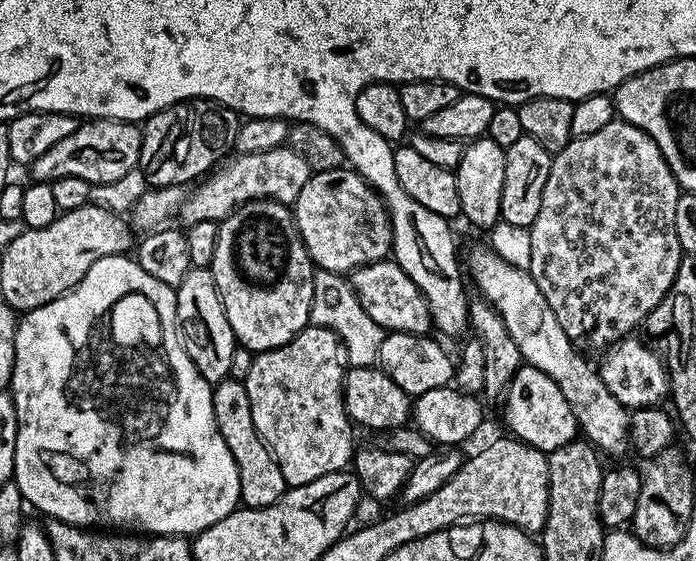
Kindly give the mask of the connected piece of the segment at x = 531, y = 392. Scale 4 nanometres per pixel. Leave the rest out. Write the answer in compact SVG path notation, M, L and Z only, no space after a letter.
M524 364L508 383L508 391L502 397L504 404L504 420L513 437L529 444L531 448L539 452L549 453L558 450L558 446L566 446L566 442L577 439L578 425L574 410L570 408L570 402L566 402L562 390L542 370L534 366Z

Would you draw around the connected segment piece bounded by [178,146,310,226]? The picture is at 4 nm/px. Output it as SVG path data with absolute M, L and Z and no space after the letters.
M287 146L233 155L227 163L217 167L211 175L195 185L196 193L193 196L191 193L180 207L179 223L187 226L194 222L211 220L219 222L229 216L234 209L251 200L277 200L280 204L295 205L309 175L310 169L306 158L302 158L294 149Z

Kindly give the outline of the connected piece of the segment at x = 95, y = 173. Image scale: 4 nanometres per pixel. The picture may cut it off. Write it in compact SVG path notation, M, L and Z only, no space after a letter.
M88 118L80 123L74 134L50 146L46 154L38 154L30 166L31 179L51 182L58 178L86 178L92 185L117 182L124 174L138 167L142 150L141 129L126 120Z

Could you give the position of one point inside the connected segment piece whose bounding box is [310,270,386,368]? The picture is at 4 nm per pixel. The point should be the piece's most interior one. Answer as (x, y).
(335, 306)

